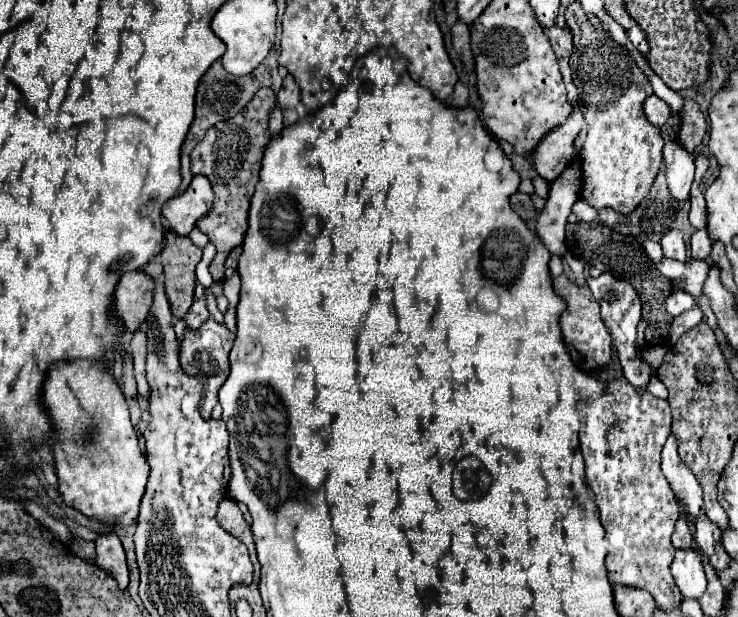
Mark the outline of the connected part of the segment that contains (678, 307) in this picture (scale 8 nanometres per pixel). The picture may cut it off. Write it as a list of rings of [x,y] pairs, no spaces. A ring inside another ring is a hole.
[[[672,286],[672,292],[666,300],[666,306],[668,306],[668,312],[672,316],[678,316],[678,314],[682,314],[694,306],[694,298],[690,294],[686,294],[684,290],[678,290],[676,286]]]

